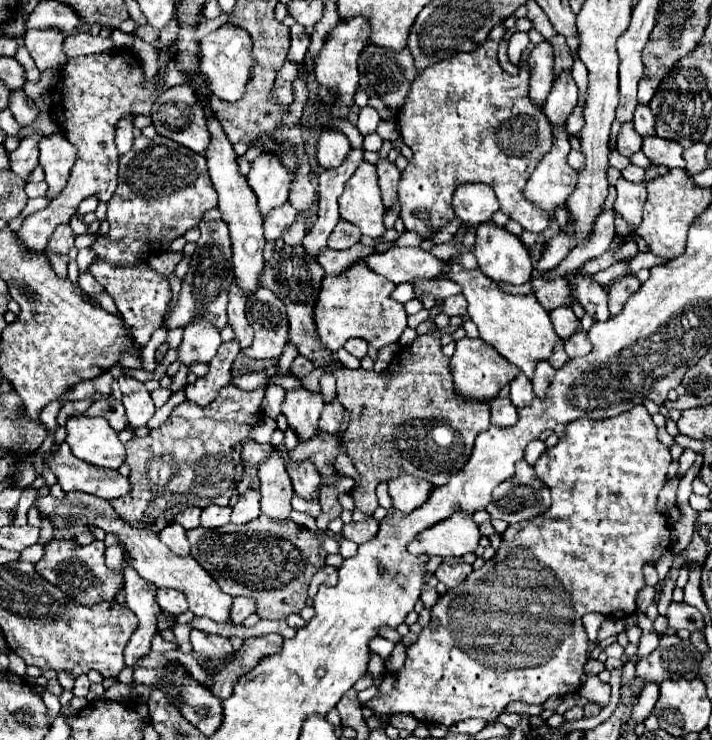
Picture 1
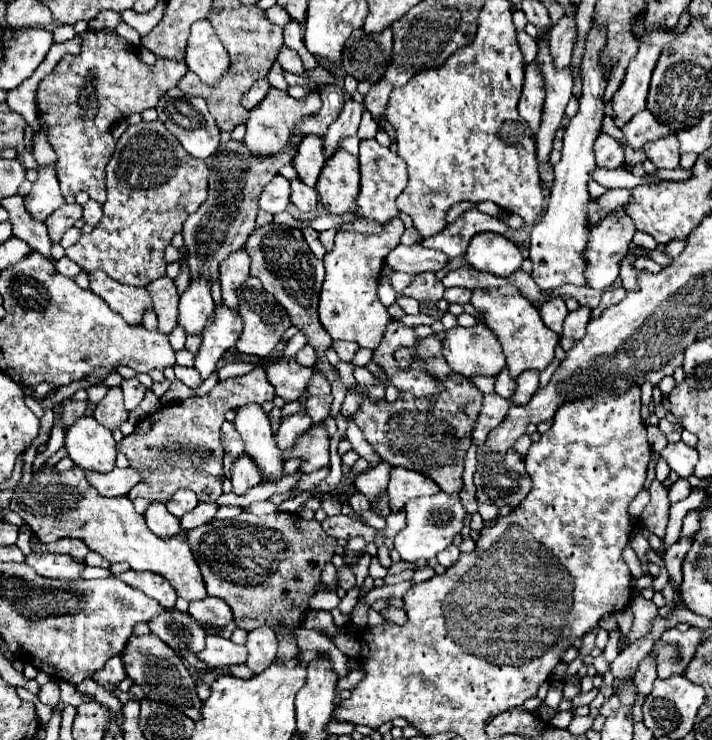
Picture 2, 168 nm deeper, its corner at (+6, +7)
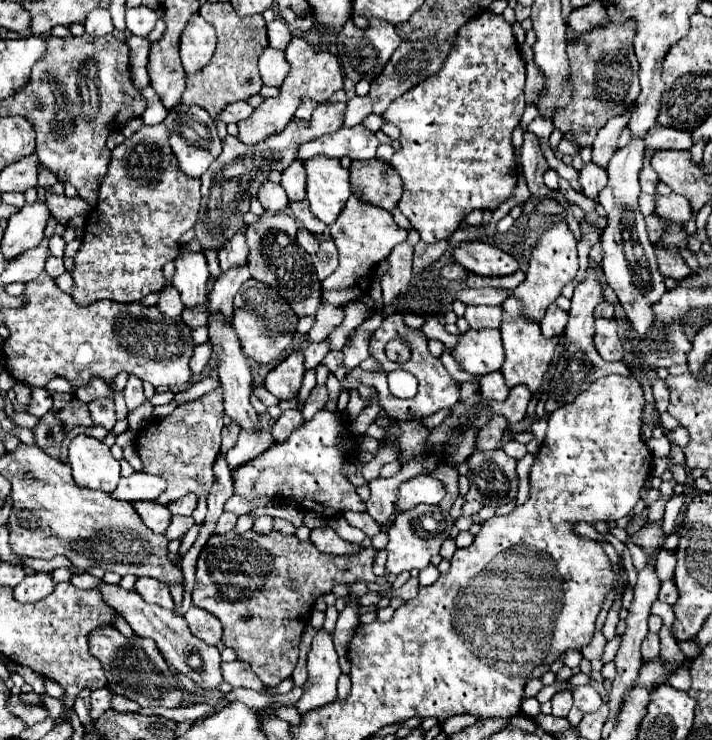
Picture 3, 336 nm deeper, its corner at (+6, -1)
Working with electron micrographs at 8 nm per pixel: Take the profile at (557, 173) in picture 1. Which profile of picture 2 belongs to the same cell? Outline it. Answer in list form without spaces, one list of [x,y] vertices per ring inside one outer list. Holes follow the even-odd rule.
[[[548,37],[544,41],[538,41],[538,63],[544,73],[544,89],[546,89],[546,101],[542,109],[542,123],[536,133],[536,161],[538,165],[550,163],[552,143],[554,135],[560,129],[564,109],[568,99],[572,97],[572,75],[568,69],[556,71],[552,65],[552,57],[548,53]]]

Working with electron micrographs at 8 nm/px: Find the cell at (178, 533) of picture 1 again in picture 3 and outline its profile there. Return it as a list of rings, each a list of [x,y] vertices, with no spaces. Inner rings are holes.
[[[132,501],[132,507],[136,513],[142,517],[144,525],[150,527],[154,533],[164,533],[166,527],[170,525],[170,513],[166,505],[152,503],[152,501]]]

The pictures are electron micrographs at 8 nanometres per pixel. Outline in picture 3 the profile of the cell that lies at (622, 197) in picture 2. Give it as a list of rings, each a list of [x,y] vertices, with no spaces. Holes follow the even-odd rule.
[[[642,193],[642,195],[640,195],[640,211],[642,211],[642,215],[644,215],[644,217],[652,215],[652,213],[654,213],[654,207],[656,207],[656,197]]]

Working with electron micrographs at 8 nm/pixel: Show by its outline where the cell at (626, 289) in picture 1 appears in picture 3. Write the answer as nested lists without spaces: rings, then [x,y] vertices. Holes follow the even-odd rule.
[[[596,319],[596,351],[604,361],[624,359],[624,345],[618,335],[616,319]]]

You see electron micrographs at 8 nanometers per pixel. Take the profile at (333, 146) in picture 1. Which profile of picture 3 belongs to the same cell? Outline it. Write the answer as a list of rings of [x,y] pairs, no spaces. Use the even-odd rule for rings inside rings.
[[[294,161],[290,167],[286,167],[280,183],[288,195],[288,201],[302,201],[306,197],[306,193],[304,193],[304,163]]]

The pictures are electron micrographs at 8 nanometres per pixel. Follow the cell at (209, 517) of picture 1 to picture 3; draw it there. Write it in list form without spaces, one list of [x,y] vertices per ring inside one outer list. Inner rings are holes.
[[[172,517],[172,521],[170,521],[170,527],[166,529],[166,537],[168,537],[168,541],[174,541],[174,539],[178,539],[178,537],[182,537],[190,527],[194,525],[194,519],[192,517]]]

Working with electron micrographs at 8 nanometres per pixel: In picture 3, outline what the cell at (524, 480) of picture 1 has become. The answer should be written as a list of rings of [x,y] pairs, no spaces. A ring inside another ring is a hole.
[[[502,449],[476,451],[468,459],[468,469],[470,489],[464,495],[466,501],[500,507],[516,497],[516,459],[508,457]]]

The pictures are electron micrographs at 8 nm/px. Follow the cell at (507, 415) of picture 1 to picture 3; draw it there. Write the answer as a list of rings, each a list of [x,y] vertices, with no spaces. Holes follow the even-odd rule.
[[[500,415],[492,417],[490,423],[484,429],[480,429],[480,433],[478,433],[478,449],[492,451],[492,449],[500,447],[500,441],[502,441],[506,427],[508,427],[508,423],[504,421],[504,417],[500,417]]]

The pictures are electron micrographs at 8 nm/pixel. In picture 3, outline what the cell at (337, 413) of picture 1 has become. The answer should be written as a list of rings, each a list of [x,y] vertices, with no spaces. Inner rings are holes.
[[[316,385],[310,391],[308,399],[304,401],[304,407],[302,407],[304,419],[312,419],[316,415],[316,411],[326,407],[326,401],[328,401],[328,389],[326,389],[326,385]]]

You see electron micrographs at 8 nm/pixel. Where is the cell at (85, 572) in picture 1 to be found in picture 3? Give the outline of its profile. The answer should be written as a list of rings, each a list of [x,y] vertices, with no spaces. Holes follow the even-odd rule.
[[[36,573],[36,575],[26,575],[24,581],[20,581],[14,587],[12,595],[18,603],[34,603],[48,597],[48,593],[52,591],[54,591],[54,583],[50,573]]]

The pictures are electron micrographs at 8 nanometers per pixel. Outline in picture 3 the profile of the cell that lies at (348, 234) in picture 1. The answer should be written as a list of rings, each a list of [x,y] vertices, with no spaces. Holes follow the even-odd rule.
[[[323,241],[320,243],[320,249],[316,255],[312,255],[314,269],[318,281],[324,281],[336,267],[338,267],[338,251],[332,241]]]

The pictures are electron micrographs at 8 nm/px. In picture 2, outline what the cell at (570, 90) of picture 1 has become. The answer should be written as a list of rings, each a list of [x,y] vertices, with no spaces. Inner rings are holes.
[[[564,15],[560,23],[552,27],[550,33],[550,53],[556,69],[566,69],[572,61],[572,47],[576,37],[576,21],[570,15]]]

